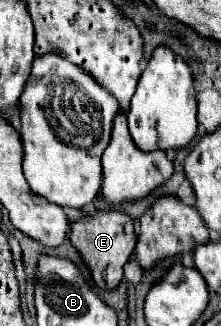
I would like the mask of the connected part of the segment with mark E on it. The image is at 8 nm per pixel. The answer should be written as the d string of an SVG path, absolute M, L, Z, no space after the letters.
M97 210L93 216L83 216L71 222L71 244L81 252L83 260L91 268L91 276L99 288L111 290L123 278L123 266L135 250L135 228L131 216L117 210Z

